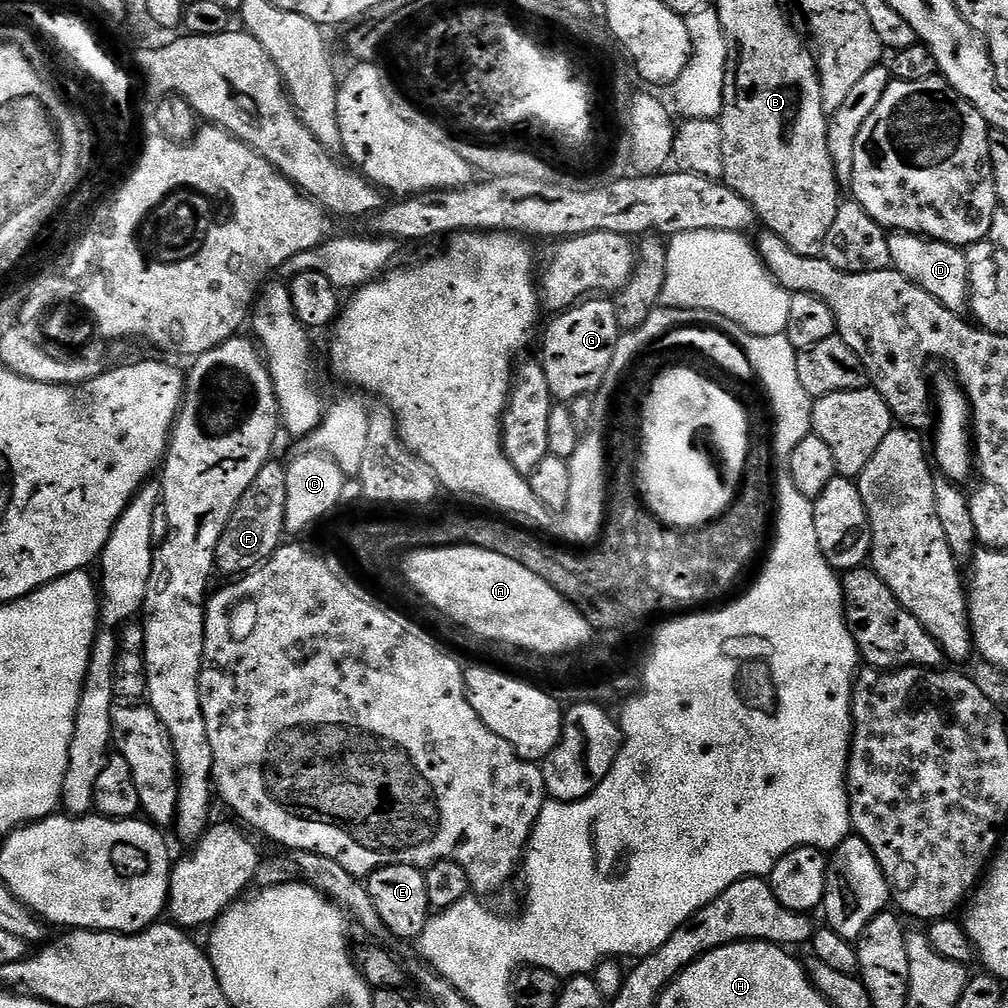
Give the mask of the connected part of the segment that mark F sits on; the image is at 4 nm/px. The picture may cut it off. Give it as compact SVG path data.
M279 459L267 460L258 470L254 482L246 486L242 498L234 506L234 514L226 522L226 530L222 530L222 538L218 538L216 547L215 571L224 578L239 578L260 567L280 548L286 536L286 474L287 467L278 462Z

